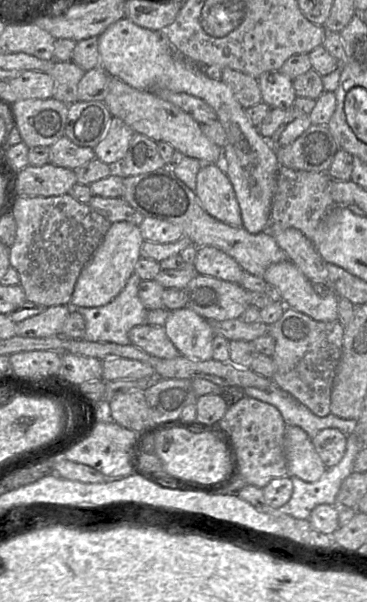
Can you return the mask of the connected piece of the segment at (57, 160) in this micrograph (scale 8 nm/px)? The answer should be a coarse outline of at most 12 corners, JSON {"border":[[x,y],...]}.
{"border":[[65,135],[50,147],[50,163],[72,170],[95,158],[94,149]]}

